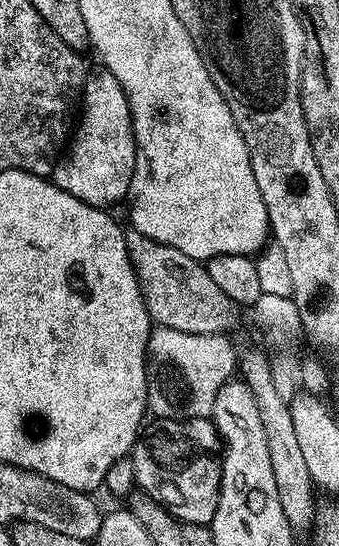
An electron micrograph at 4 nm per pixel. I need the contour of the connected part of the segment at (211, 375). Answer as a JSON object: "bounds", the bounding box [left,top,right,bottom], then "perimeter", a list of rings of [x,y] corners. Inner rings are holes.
{"bounds":[147,326,237,420],"perimeter":[[[155,326],[151,329],[151,337],[147,348],[157,348],[157,354],[167,360],[173,368],[177,368],[181,374],[187,374],[187,378],[195,382],[195,402],[191,400],[189,406],[189,420],[202,420],[210,417],[213,410],[213,402],[217,398],[217,390],[232,379],[237,372],[237,348],[227,341],[226,335],[220,334],[187,334],[181,330],[173,330],[162,326]],[[201,378],[201,380],[199,380]],[[197,388],[201,394],[197,394]]]}

